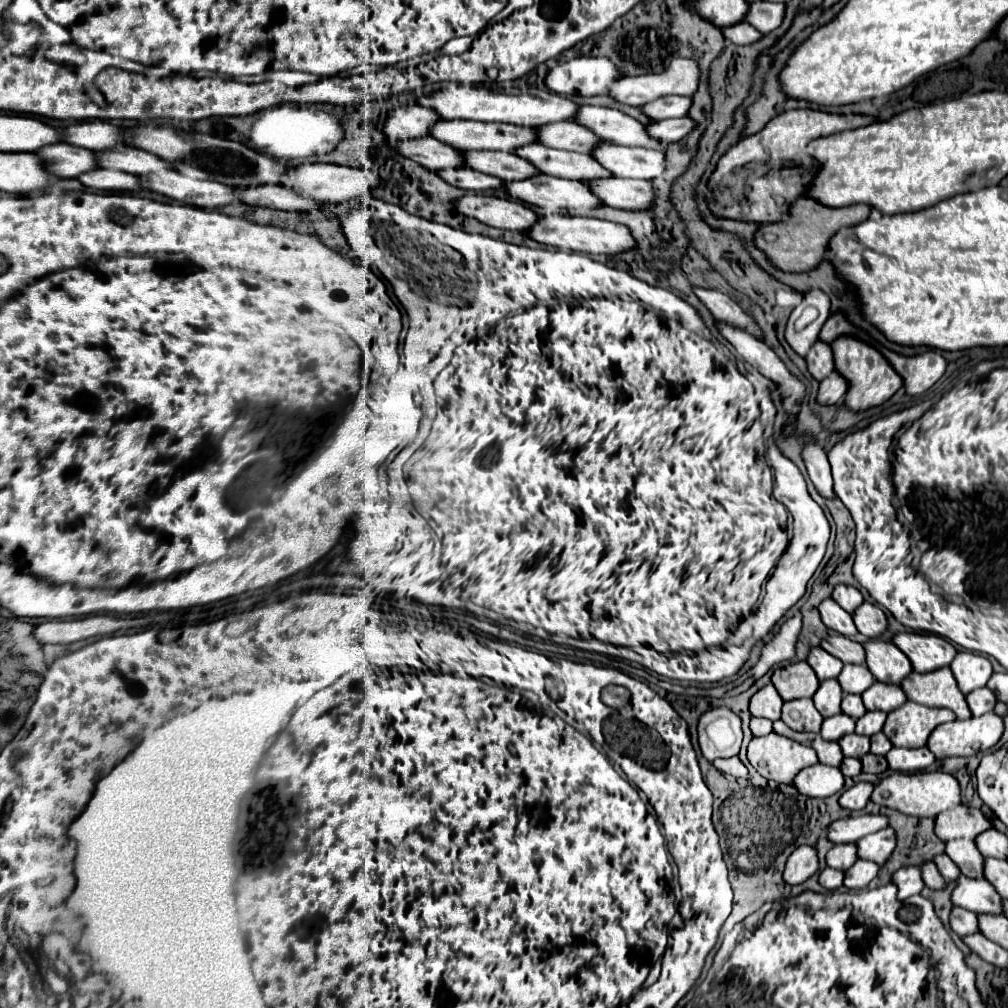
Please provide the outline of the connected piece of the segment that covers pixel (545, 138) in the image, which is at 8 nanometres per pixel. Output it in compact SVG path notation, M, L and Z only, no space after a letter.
M559 122L559 124L543 124L543 128L535 128L539 132L539 142L545 144L547 148L557 148L557 150L573 150L573 152L583 152L591 154L593 146L599 142L591 130L581 128L573 122Z

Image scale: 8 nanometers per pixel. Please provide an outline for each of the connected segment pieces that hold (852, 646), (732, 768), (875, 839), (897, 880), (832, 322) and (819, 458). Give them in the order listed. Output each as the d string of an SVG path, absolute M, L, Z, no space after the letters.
M829 636L821 640L821 648L839 658L845 664L863 664L865 662L865 650L859 642L845 638L845 636Z
M735 756L735 758L725 758L725 760L713 760L713 766L717 770L721 770L723 774L729 774L729 776L747 776L747 768L743 766L743 762Z
M883 828L871 836L863 836L863 840L855 842L855 846L859 848L861 860L883 864L895 848L895 832L891 828Z
M911 866L899 868L899 872L895 872L891 876L891 882L897 886L899 900L907 900L909 896L919 894L925 888L921 874L919 874L919 868L911 868Z
M837 312L837 314L833 314L827 322L825 322L825 326L821 328L821 332L819 332L819 340L821 342L825 342L825 344L831 344L833 340L835 340L835 336L855 336L855 328L851 328L853 324L849 324L845 318L843 318L843 314L841 312Z
M809 442L803 450L803 460L809 472L809 480L815 484L815 488L819 490L819 494L823 494L825 498L833 498L833 478L831 478L831 466L827 460L827 454L821 446Z

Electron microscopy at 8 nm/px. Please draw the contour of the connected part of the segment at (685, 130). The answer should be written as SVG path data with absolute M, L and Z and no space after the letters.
M669 118L661 121L651 122L647 126L647 132L651 132L651 136L655 136L655 140L659 140L661 144L667 142L677 142L683 136L687 136L693 130L695 122L691 118Z

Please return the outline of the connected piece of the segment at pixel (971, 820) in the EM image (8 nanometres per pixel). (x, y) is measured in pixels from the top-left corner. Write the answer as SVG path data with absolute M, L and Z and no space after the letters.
M955 806L947 812L939 812L935 818L935 834L945 842L953 838L975 838L977 834L991 828L991 822L981 810L971 806Z

